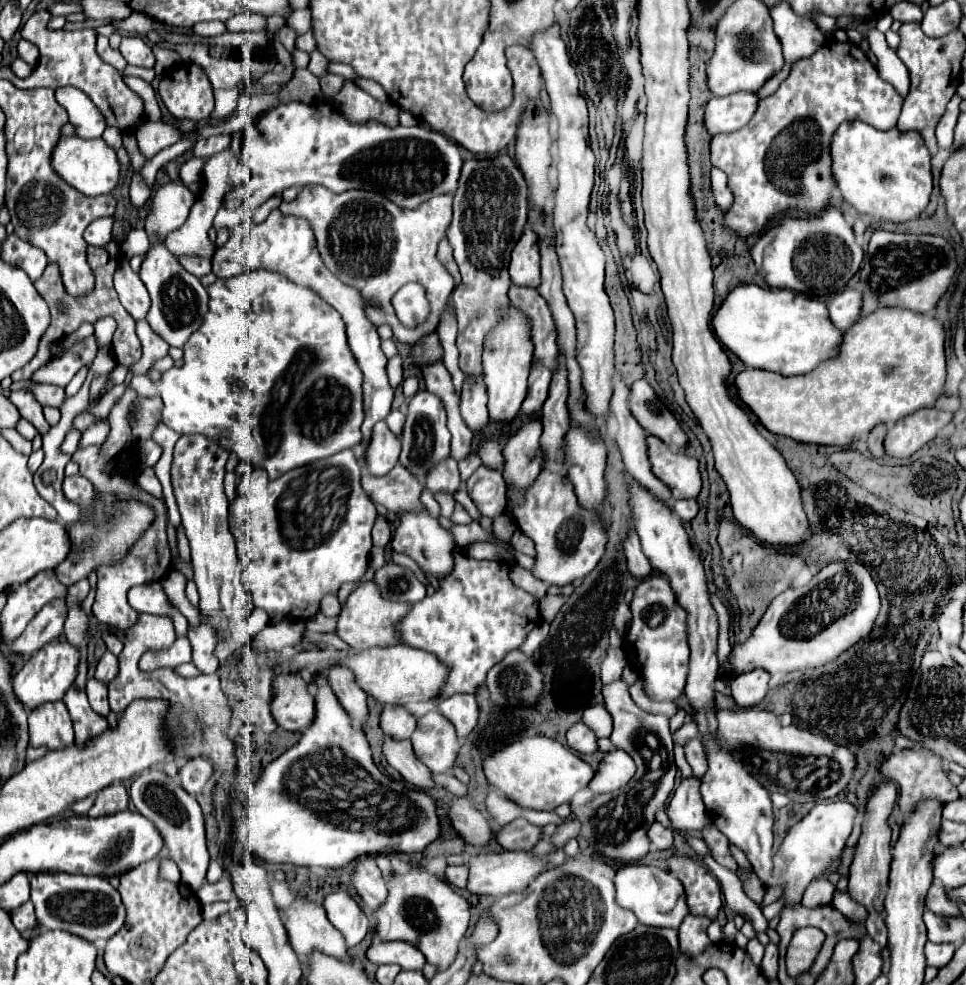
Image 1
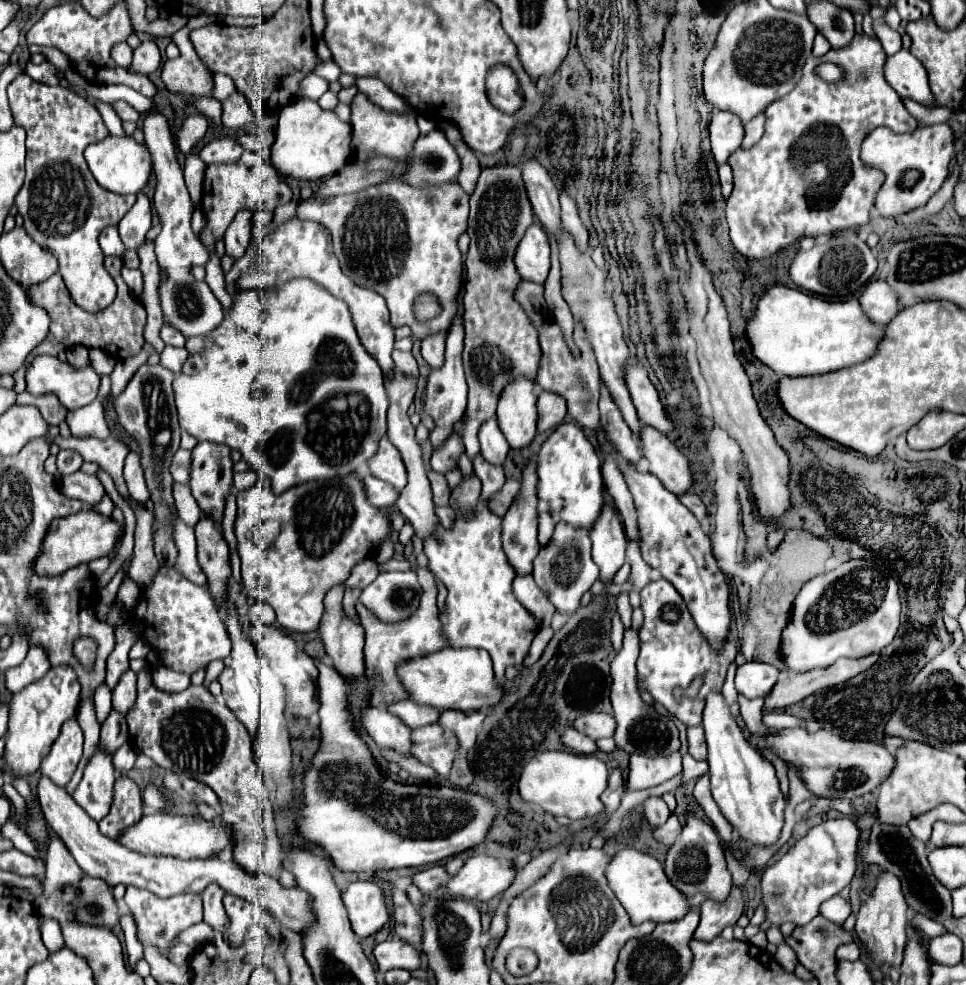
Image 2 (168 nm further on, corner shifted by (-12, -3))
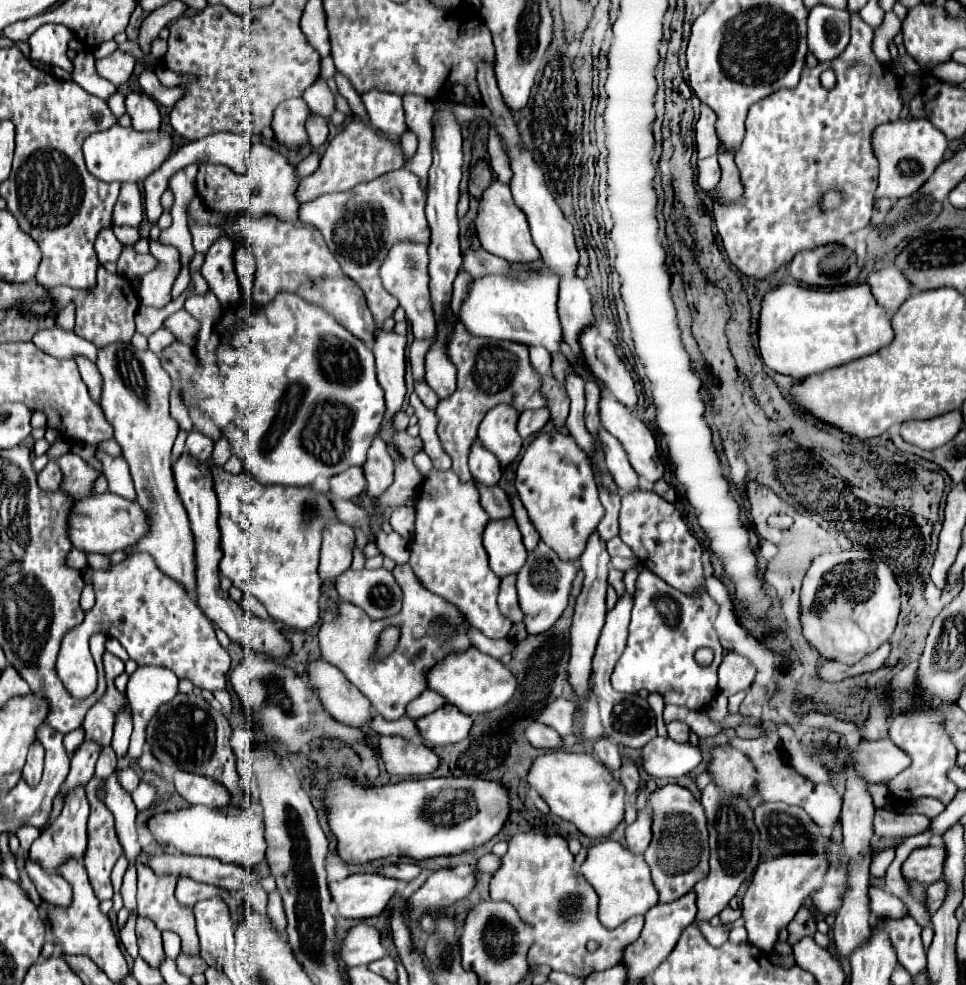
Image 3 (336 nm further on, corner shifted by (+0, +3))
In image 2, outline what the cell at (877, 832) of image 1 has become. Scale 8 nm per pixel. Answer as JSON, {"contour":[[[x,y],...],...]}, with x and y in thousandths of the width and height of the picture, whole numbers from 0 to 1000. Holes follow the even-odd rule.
{"contour":[[[910,885],[908,889],[908,897],[904,902],[904,906],[900,908],[900,914],[895,914],[891,918],[891,924],[887,926],[887,938],[885,938],[885,946],[887,950],[898,958],[898,969],[908,977],[916,977],[920,983],[927,981],[931,983],[933,975],[935,975],[935,962],[939,956],[939,914],[933,906],[933,893],[929,893],[929,889],[924,889],[924,885]]]}

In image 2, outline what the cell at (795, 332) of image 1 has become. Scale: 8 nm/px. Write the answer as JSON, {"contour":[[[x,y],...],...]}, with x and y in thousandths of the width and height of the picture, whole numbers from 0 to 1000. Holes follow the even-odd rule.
{"contour":[[[798,290],[784,305],[780,321],[773,325],[771,341],[780,361],[808,382],[856,380],[877,372],[885,372],[902,363],[914,333],[900,327],[889,307],[856,307],[848,301],[815,290]]]}

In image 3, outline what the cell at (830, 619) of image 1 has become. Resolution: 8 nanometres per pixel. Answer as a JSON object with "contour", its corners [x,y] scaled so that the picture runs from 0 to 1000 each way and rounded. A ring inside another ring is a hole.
{"contour":[[[904,560],[850,562],[842,569],[829,597],[831,646],[852,668],[885,674],[922,648],[933,619],[931,605],[927,583]]]}

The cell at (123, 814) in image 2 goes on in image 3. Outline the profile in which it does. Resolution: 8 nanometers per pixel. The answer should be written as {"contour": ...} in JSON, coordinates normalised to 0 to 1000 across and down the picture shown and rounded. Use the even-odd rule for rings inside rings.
{"contour":[[[94,790],[92,798],[88,800],[90,802],[90,812],[92,812],[92,818],[94,818],[94,826],[92,826],[92,841],[90,841],[90,845],[92,845],[92,861],[90,861],[90,867],[86,871],[86,879],[88,879],[90,887],[92,887],[92,895],[96,899],[96,906],[100,908],[100,912],[102,914],[113,914],[117,910],[117,899],[115,899],[115,891],[113,891],[115,881],[121,875],[121,871],[127,867],[127,863],[125,863],[125,857],[123,857],[121,847],[117,843],[117,826],[98,808],[100,798],[105,798],[105,796],[107,796],[107,792]]]}

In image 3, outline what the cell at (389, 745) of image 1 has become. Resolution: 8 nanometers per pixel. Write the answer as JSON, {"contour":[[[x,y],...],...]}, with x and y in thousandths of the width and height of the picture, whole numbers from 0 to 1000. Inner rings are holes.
{"contour":[[[330,668],[318,672],[316,682],[336,721],[341,721],[349,733],[365,739],[374,739],[382,733],[382,727],[386,725],[384,713],[357,688],[349,676]]]}

